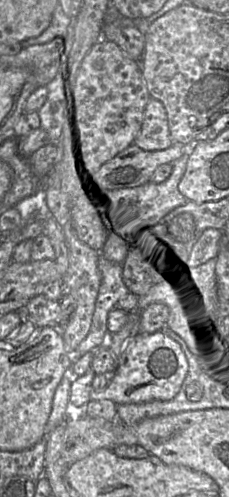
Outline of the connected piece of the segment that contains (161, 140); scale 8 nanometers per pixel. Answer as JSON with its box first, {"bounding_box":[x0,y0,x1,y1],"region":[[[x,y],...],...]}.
{"bounding_box":[134,98,173,151],"region":[[[150,98],[144,111],[141,130],[134,144],[146,151],[165,150],[173,145],[166,109],[161,101]]]}

